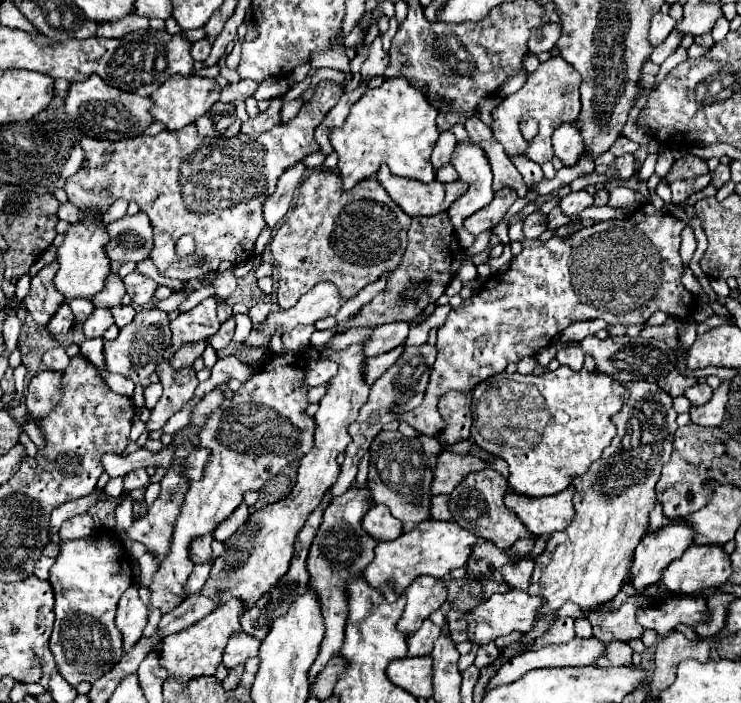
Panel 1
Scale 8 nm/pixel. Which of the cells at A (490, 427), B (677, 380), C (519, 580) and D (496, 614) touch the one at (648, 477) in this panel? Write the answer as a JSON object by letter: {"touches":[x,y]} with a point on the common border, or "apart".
{"A":{"touches":[614,433]},"B":{"touches":[664,390]},"C":{"touches":[531,576]},"D":{"touches":[540,610]}}

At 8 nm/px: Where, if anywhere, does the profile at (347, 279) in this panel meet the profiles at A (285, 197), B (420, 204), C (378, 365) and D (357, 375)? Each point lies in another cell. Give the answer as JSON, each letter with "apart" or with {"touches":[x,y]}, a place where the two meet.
{"A":{"touches":[291,205]},"B":{"touches":[391,197]},"C":"apart","D":"apart"}

